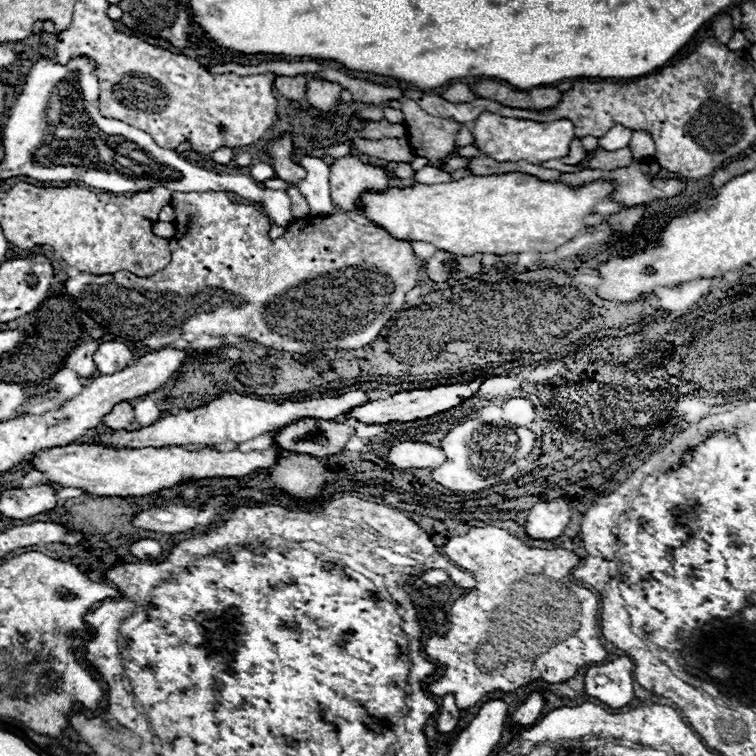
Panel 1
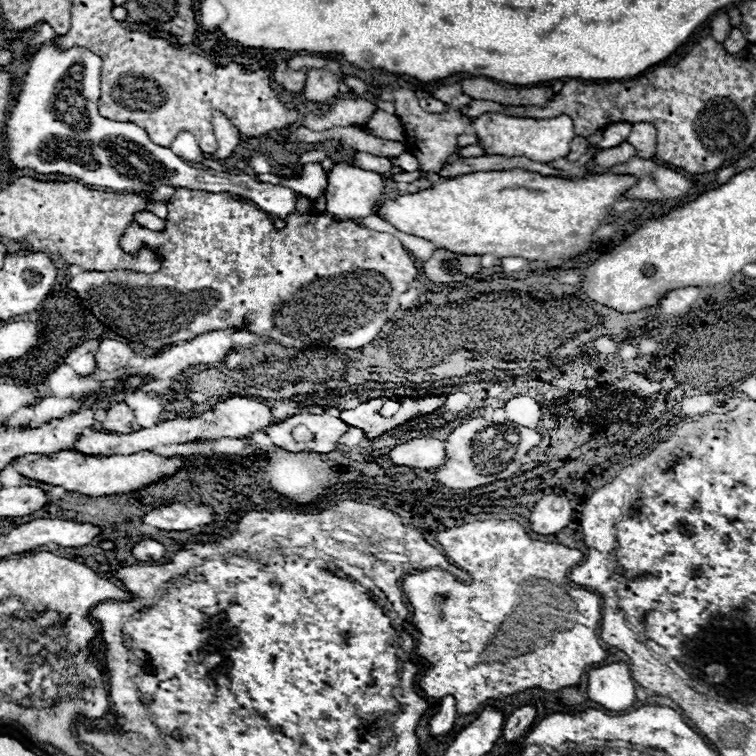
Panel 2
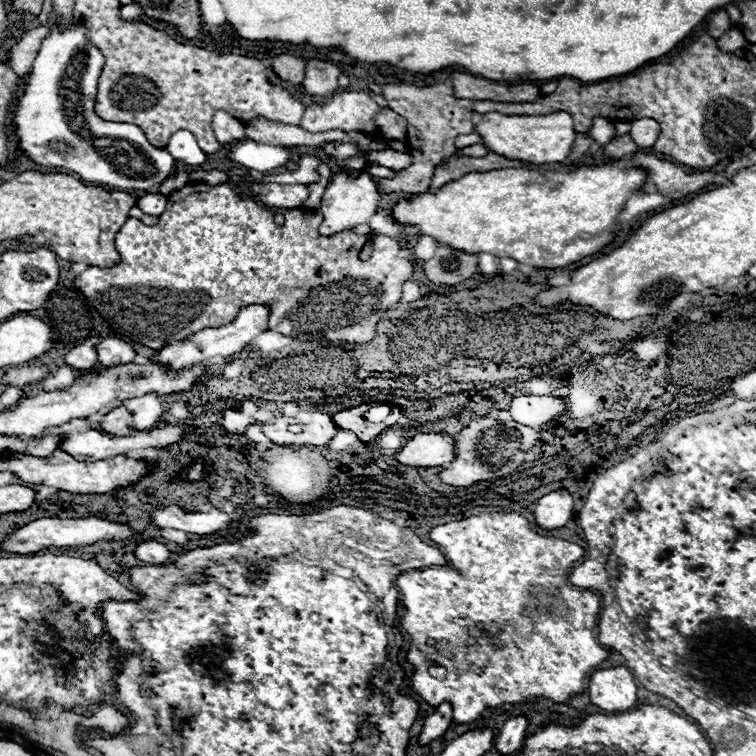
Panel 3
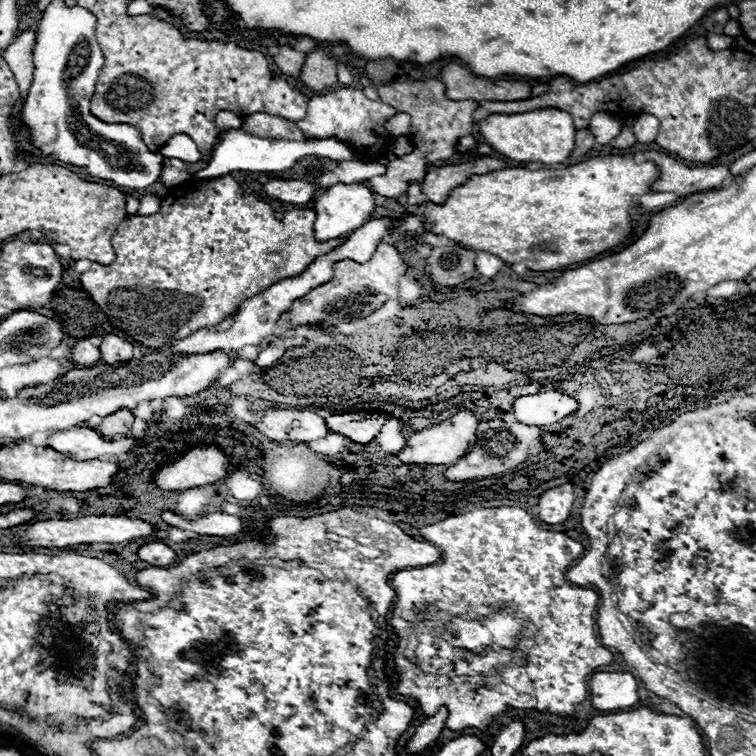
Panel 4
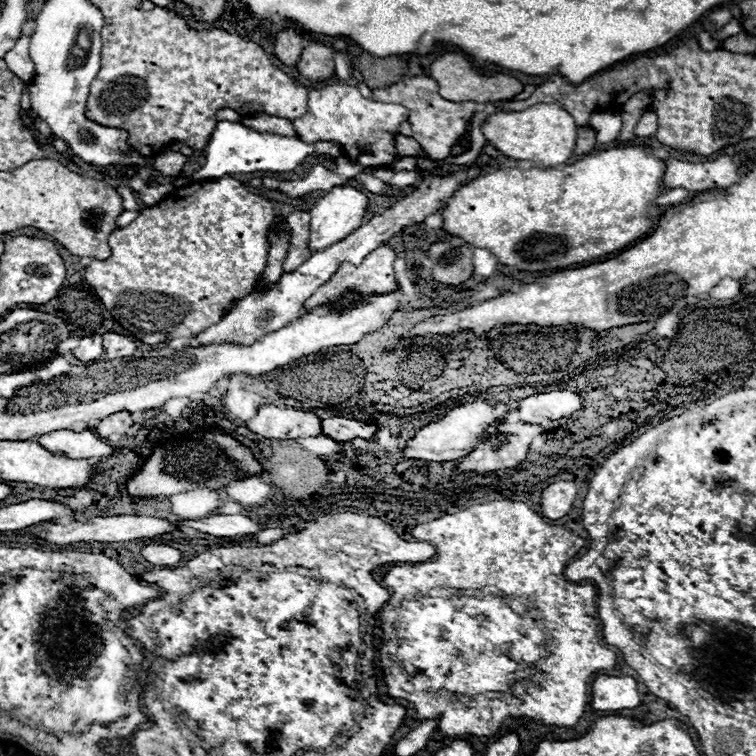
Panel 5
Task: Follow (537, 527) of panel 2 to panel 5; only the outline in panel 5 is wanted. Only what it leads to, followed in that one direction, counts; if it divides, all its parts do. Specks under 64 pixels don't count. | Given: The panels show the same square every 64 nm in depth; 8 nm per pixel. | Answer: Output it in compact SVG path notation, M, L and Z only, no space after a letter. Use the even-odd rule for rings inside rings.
M572 480L554 482L542 492L542 514L550 520L558 520L566 516L576 498L576 484Z

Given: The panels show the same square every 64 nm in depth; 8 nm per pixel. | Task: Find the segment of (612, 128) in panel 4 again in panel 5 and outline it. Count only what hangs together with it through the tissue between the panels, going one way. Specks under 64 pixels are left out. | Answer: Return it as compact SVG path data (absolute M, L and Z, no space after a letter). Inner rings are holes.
M594 112L590 116L590 126L594 128L598 142L610 142L618 138L622 130L622 120L612 112Z

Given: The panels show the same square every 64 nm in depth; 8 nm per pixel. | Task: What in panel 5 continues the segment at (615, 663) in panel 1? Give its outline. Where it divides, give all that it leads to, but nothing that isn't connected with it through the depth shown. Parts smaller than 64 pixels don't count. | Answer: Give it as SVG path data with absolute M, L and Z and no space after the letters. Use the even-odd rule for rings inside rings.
M598 676L592 684L592 708L602 712L620 712L640 706L636 680L630 676Z

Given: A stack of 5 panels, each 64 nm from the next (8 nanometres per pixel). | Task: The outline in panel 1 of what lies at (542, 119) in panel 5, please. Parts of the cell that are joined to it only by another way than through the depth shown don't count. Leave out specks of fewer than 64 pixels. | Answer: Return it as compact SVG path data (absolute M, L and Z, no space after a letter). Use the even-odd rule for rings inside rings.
M484 112L476 118L474 130L474 144L476 148L500 162L506 160L528 160L532 164L540 164L552 158L564 158L568 154L568 146L574 138L574 124L570 120L554 120L554 122L540 122L530 124L528 120L520 118L504 118L498 114Z

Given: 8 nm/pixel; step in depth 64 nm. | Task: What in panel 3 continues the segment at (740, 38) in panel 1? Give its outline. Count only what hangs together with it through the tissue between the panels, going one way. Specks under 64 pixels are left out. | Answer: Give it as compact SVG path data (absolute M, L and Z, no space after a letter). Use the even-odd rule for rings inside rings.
M732 28L720 39L717 39L716 43L723 52L735 52L738 49L744 48L747 40L740 29Z

